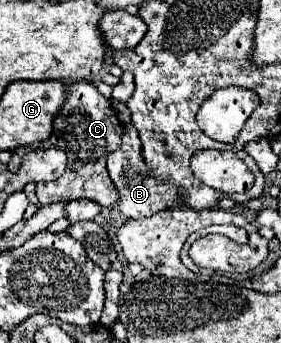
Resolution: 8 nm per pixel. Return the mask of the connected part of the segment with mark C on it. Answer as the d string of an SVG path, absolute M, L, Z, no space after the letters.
M75 81L67 91L67 99L63 107L57 111L53 121L53 135L49 143L53 147L61 147L67 157L67 169L61 179L49 183L37 183L35 195L41 205L51 205L67 199L89 199L99 203L101 207L113 207L119 201L115 185L109 179L105 159L111 151L115 151L123 137L123 125L111 107L111 101L105 99L93 83Z

